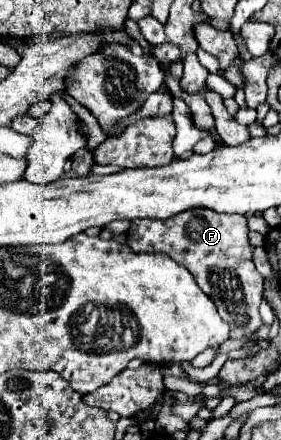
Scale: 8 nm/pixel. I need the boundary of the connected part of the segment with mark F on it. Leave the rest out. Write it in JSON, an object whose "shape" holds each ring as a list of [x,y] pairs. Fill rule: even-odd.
{"shape":[[[186,210],[186,214],[170,220],[136,219],[128,230],[128,246],[134,252],[164,252],[190,270],[202,292],[216,304],[218,314],[230,324],[230,338],[250,336],[262,326],[258,306],[262,302],[264,280],[252,262],[246,216]]]}

